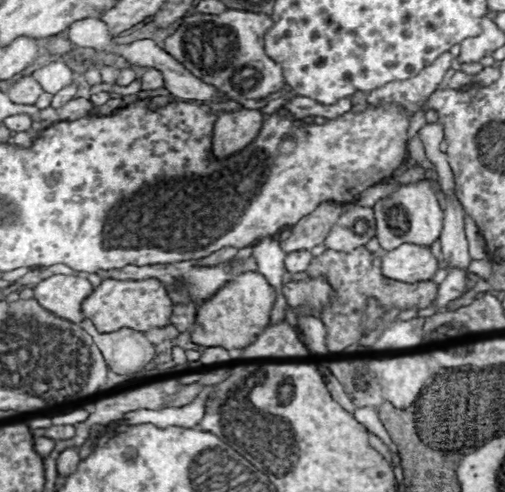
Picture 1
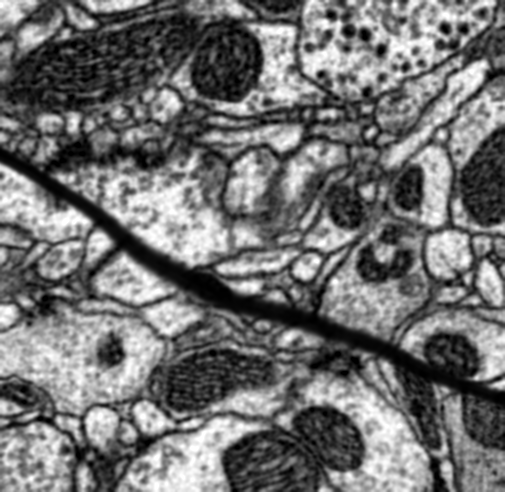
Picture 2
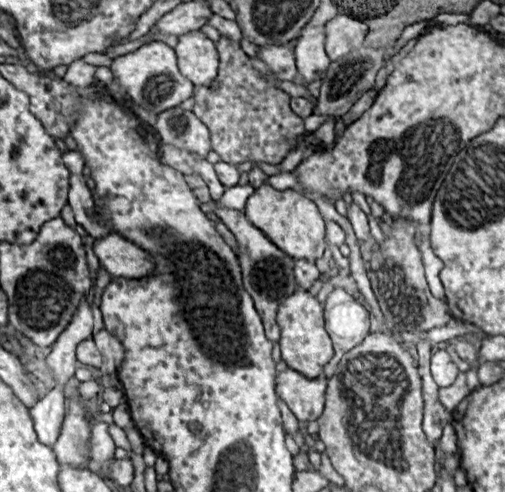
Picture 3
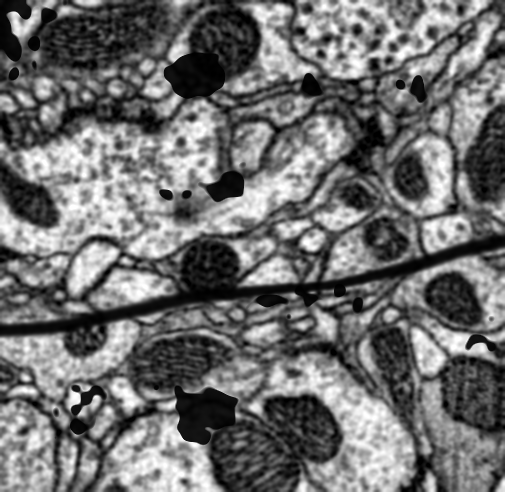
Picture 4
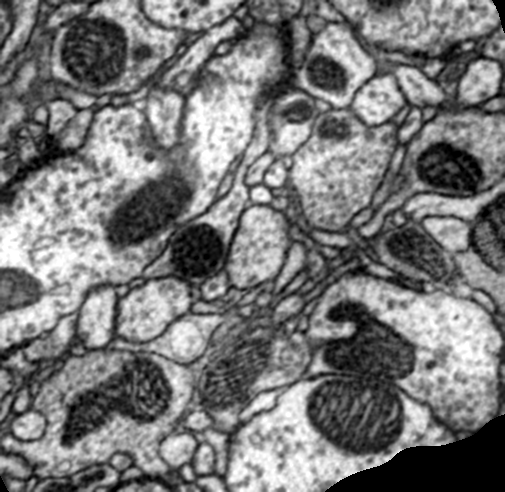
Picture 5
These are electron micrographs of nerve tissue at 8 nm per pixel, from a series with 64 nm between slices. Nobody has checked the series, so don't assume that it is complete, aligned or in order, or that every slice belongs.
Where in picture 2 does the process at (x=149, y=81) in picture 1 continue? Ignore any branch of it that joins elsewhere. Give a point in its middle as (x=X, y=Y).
(x=168, y=106)

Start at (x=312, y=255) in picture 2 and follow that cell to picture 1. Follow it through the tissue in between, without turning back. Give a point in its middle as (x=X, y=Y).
(x=297, y=262)

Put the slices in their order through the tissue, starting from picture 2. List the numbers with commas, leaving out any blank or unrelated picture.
2, 4, 5, 3, 1

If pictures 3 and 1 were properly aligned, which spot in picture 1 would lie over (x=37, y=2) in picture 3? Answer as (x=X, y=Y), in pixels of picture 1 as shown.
(x=501, y=110)

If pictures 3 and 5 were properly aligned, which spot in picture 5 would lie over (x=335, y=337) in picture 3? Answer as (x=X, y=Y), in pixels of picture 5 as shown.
(x=165, y=334)

